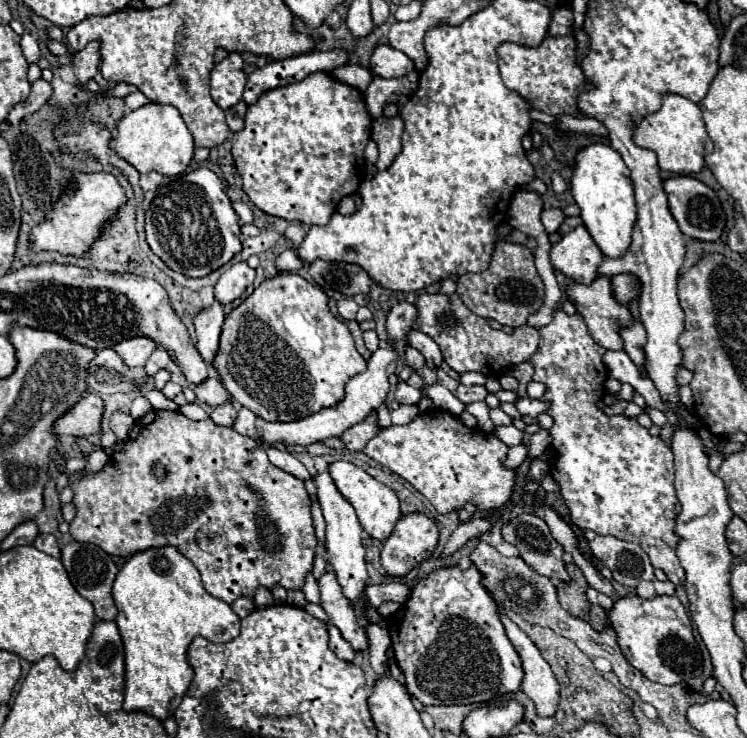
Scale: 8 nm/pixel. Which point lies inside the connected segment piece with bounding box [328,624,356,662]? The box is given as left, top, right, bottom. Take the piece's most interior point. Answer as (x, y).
(335, 643)

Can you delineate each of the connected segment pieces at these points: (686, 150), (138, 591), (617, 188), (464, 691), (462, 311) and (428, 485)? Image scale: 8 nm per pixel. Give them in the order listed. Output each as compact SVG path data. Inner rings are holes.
M668 94L662 100L662 108L654 114L648 114L640 120L634 142L640 148L648 148L658 156L658 168L674 174L696 174L704 168L704 156L710 154L712 140L706 132L706 124L702 118L702 110L698 104L682 98L678 94Z
M172 546L150 548L150 550L134 554L120 568L112 588L112 596L118 608L116 624L122 634L125 656L124 706L122 708L126 712L144 712L158 720L166 720L180 706L194 678L194 670L186 660L190 642L196 636L204 636L210 642L230 642L240 632L240 618L234 614L230 604L210 596L204 590L200 582L200 572L196 570L196 566Z
M590 144L576 156L576 172L570 182L572 196L580 206L580 216L594 238L596 246L606 258L622 258L632 242L632 228L636 222L636 200L630 170L620 154L606 144Z
M456 566L440 568L418 580L408 602L388 618L388 632L392 638L394 658L406 676L408 692L414 694L424 706L482 704L502 694L520 690L524 678L520 656L510 644L500 622L496 602L486 592L482 576L478 576L478 570L474 566L470 566L466 572L458 570Z
M422 294L416 302L418 308L418 330L428 334L442 350L444 362L456 370L464 372L480 372L484 376L500 378L508 368L528 362L538 348L538 330L534 326L518 326L512 334L490 328L486 318L470 312L458 294Z
M424 412L418 414L412 422L404 426L390 426L384 428L378 436L374 436L362 450L368 458L376 460L384 468L392 470L394 474L402 476L406 482L410 482L426 500L436 508L436 512L446 514L452 510L464 508L464 504L472 502L476 506L474 518L488 518L494 510L510 502L512 488L514 488L514 476L516 472L512 468L504 466L508 446L496 436L496 432L484 432L480 428L468 428L462 424L462 420L450 412Z

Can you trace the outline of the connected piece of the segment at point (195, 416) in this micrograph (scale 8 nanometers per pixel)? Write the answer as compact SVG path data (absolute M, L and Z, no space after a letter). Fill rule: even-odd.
M186 404L180 408L182 414L186 414L190 420L206 420L208 414L198 406L198 404Z

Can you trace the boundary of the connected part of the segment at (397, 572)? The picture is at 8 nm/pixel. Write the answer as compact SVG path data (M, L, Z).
M422 512L402 516L384 542L380 564L388 576L406 576L412 568L432 558L438 544L438 526Z

